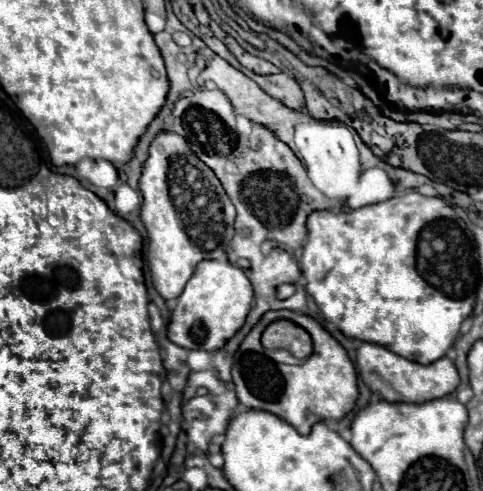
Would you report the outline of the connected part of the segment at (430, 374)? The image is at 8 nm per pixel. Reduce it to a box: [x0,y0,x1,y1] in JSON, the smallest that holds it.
[358,342,458,404]

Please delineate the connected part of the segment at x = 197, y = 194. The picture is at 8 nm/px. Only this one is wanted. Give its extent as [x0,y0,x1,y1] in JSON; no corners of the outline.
[140,132,236,300]

